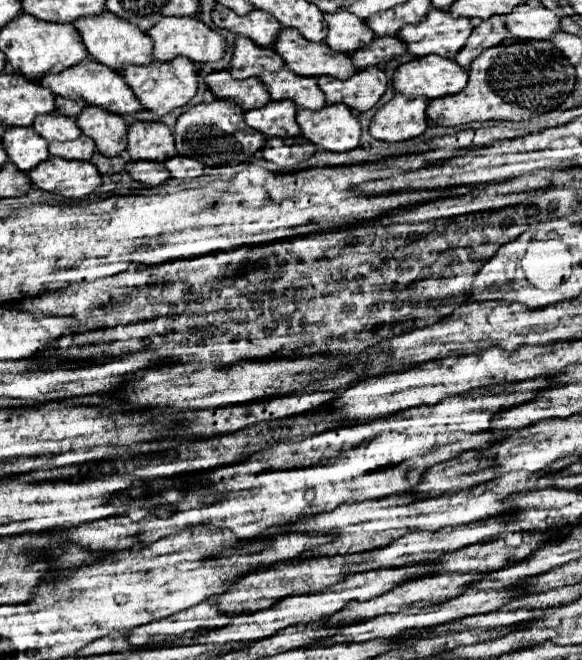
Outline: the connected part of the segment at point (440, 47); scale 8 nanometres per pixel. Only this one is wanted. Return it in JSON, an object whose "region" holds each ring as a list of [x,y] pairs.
{"region":[[[430,8],[422,22],[404,24],[398,32],[398,38],[416,58],[430,54],[454,58],[464,48],[470,32],[472,22],[468,18],[452,18],[448,12]]]}

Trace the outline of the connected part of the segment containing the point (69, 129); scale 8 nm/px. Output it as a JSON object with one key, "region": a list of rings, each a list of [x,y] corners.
{"region":[[[62,114],[38,116],[32,126],[48,142],[52,142],[52,140],[74,140],[82,134],[80,128],[76,126],[76,120],[62,116]]]}

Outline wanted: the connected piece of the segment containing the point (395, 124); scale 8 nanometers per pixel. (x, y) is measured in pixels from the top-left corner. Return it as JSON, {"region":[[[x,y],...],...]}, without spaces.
{"region":[[[394,96],[374,114],[370,122],[372,138],[380,142],[402,142],[420,136],[428,128],[426,120],[428,100]]]}

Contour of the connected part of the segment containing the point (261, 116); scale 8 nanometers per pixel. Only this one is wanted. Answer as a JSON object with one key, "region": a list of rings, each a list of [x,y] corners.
{"region":[[[291,100],[268,102],[264,108],[244,112],[244,120],[252,130],[258,130],[266,136],[296,138],[300,136],[300,126],[296,124],[296,104]]]}

